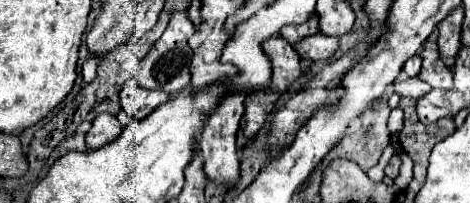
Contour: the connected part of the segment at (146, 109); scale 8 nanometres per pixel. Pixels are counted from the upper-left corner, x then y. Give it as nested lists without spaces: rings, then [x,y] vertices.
[[[129,79],[125,85],[123,85],[123,91],[121,91],[121,105],[123,109],[133,117],[133,119],[143,119],[145,115],[149,115],[155,107],[157,97],[153,97],[147,89],[139,87],[137,79]]]

